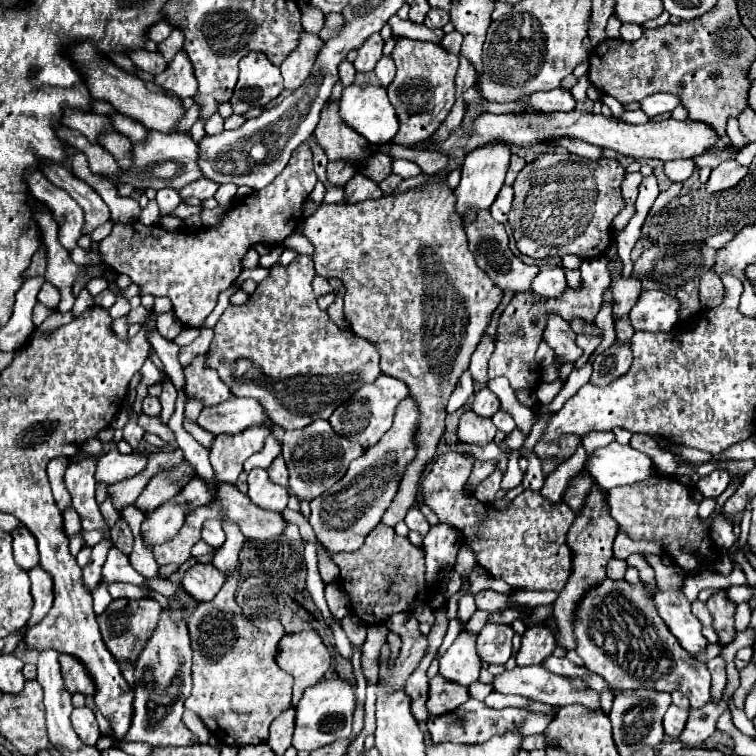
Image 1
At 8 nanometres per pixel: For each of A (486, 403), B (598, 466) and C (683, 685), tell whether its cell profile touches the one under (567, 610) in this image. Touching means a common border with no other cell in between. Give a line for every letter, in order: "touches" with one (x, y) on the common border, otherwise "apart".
A: apart
B: touches (600, 486)
C: touches (575, 608)

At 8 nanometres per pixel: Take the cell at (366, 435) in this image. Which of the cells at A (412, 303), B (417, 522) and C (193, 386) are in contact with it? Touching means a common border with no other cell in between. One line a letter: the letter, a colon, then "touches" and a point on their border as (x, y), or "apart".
A: touches (399, 379)
B: apart
C: apart

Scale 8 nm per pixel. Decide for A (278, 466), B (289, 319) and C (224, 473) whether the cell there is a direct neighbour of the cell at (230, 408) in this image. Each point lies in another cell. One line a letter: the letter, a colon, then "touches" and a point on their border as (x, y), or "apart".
A: apart
B: touches (256, 400)
C: touches (240, 431)

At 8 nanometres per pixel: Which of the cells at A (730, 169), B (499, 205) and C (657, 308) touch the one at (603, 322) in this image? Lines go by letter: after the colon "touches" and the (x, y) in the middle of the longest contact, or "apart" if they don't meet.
A: apart
B: apart
C: apart

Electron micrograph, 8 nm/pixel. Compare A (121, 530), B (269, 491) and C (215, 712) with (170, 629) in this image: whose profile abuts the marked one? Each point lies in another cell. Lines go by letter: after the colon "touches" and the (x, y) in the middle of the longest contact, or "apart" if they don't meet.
A: apart
B: apart
C: touches (191, 659)

